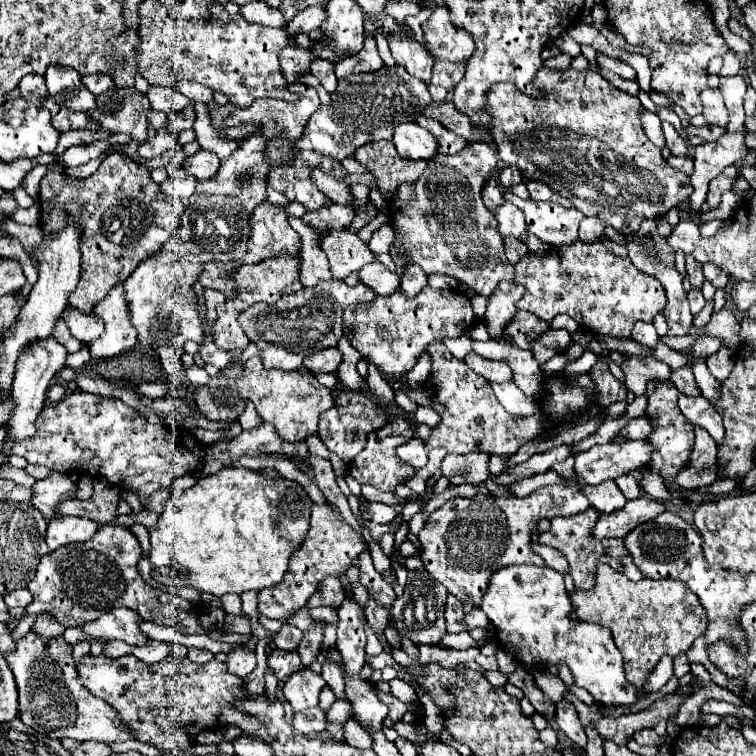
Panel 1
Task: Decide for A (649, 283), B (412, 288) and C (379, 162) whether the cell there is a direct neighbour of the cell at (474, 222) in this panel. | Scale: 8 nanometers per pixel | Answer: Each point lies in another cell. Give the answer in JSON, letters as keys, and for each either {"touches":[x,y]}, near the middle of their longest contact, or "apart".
{"A":{"touches":[513,273]},"B":{"touches":[419,265]},"C":{"touches":[408,181]}}

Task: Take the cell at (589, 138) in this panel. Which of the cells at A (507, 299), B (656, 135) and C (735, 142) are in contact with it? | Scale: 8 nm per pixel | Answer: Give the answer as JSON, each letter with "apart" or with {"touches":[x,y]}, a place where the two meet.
{"A":"apart","B":{"touches":[644,131]},"C":{"touches":[692,186]}}

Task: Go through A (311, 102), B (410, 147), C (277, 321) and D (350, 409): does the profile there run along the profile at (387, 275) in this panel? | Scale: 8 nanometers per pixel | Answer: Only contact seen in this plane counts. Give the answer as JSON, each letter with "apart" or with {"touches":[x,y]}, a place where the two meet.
{"A":"apart","B":"apart","C":{"touches":[369,288]},"D":"apart"}

